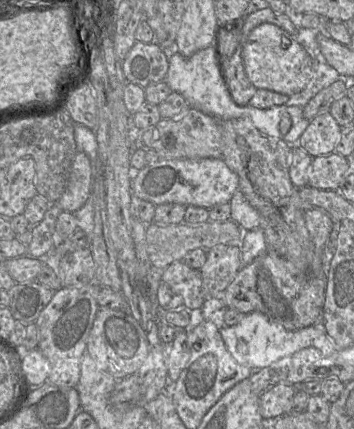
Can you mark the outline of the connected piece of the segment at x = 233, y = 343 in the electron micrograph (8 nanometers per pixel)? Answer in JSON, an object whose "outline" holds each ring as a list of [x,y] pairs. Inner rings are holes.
{"outline":[[[260,312],[246,314],[236,325],[224,326],[219,329],[219,332],[228,352],[235,361],[254,371],[268,367],[279,359],[291,356],[308,347],[317,348],[323,357],[331,357],[337,351],[335,344],[324,330],[322,322],[299,330],[289,331]]]}

